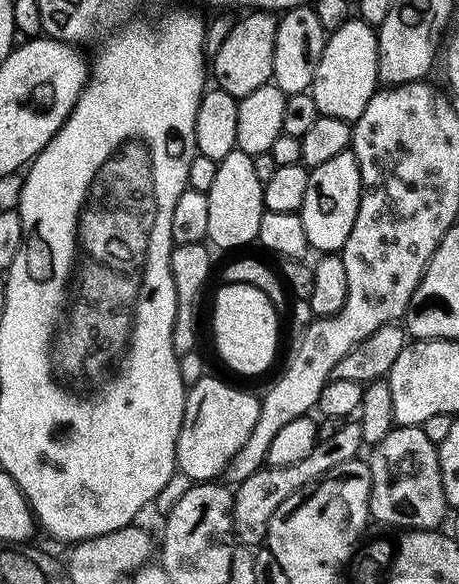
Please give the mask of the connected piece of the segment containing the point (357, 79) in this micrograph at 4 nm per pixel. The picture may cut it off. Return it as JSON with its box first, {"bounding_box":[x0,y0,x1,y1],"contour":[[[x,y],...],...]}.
{"bounding_box":[309,19,380,122],"contour":[[[352,19],[346,21],[337,31],[329,34],[325,47],[321,51],[321,63],[317,63],[317,71],[313,75],[313,83],[309,92],[313,95],[313,103],[317,103],[317,111],[325,117],[345,119],[355,122],[365,111],[365,103],[380,88],[379,80],[379,38],[376,30],[364,21]]]}

